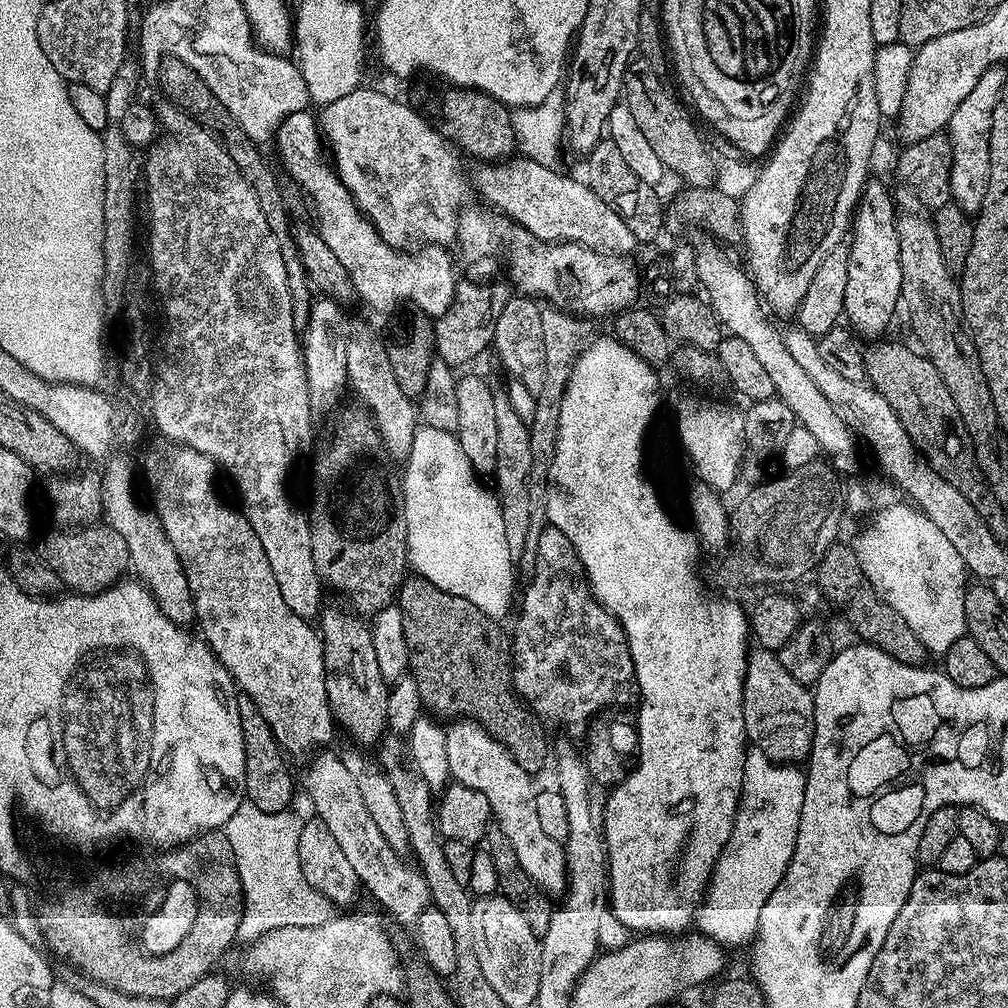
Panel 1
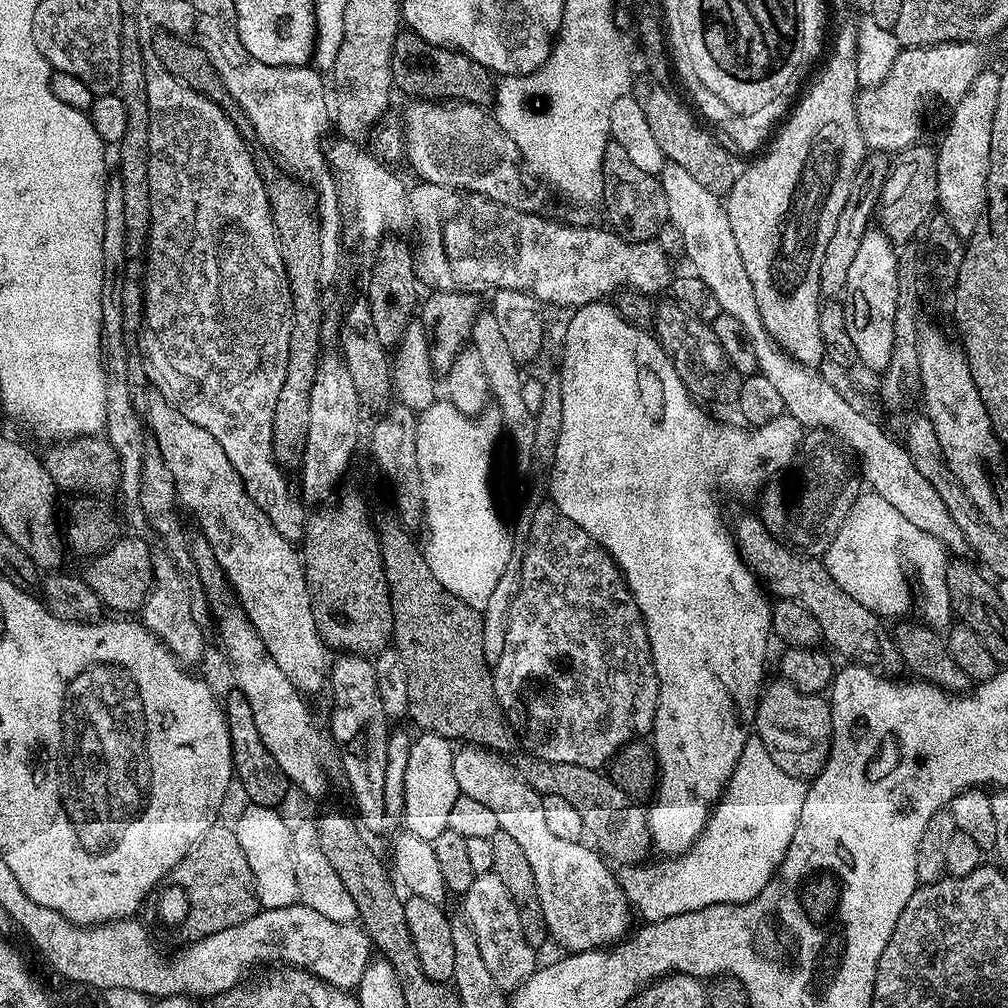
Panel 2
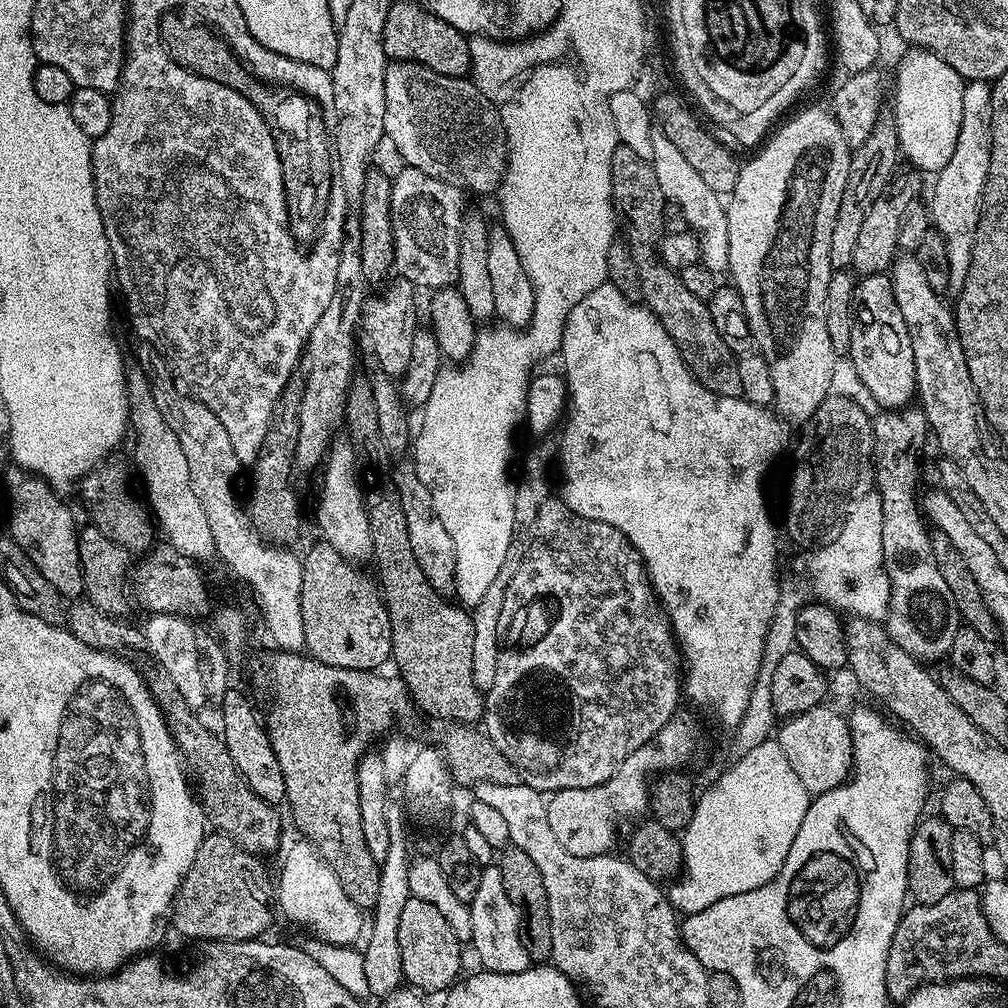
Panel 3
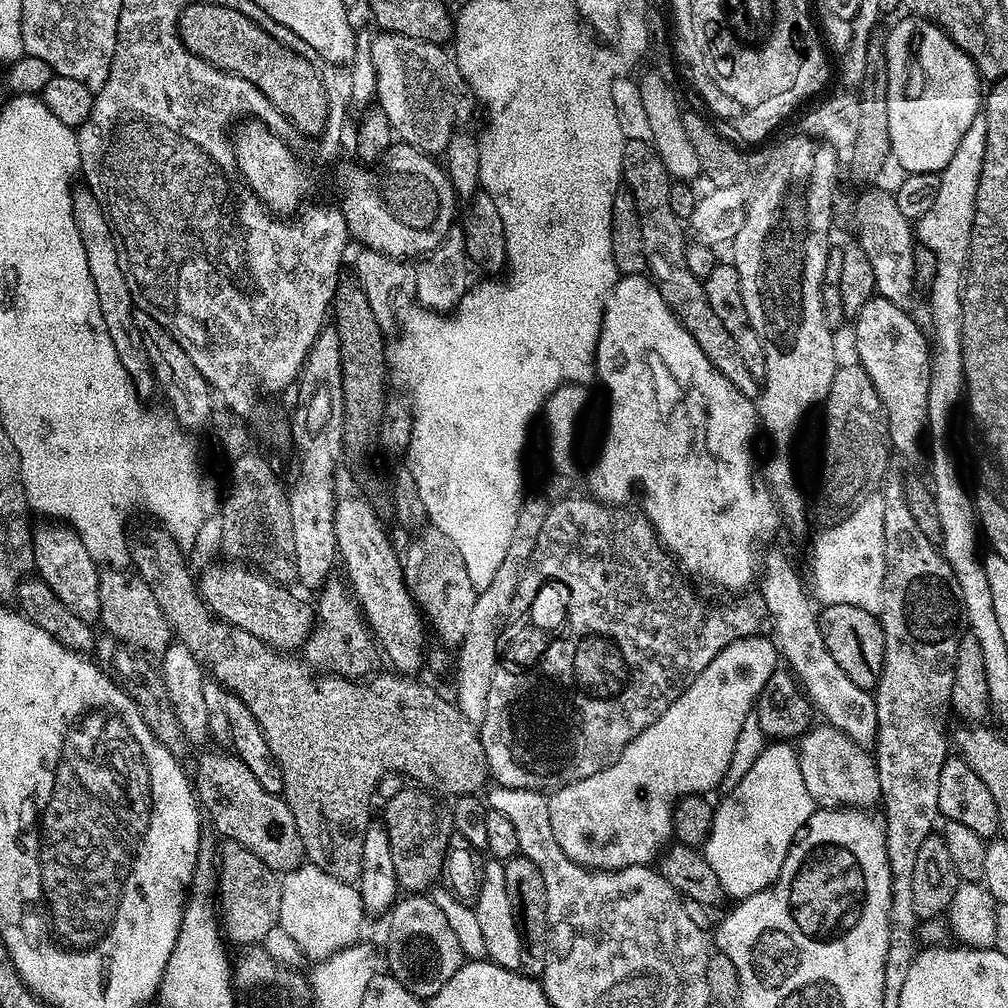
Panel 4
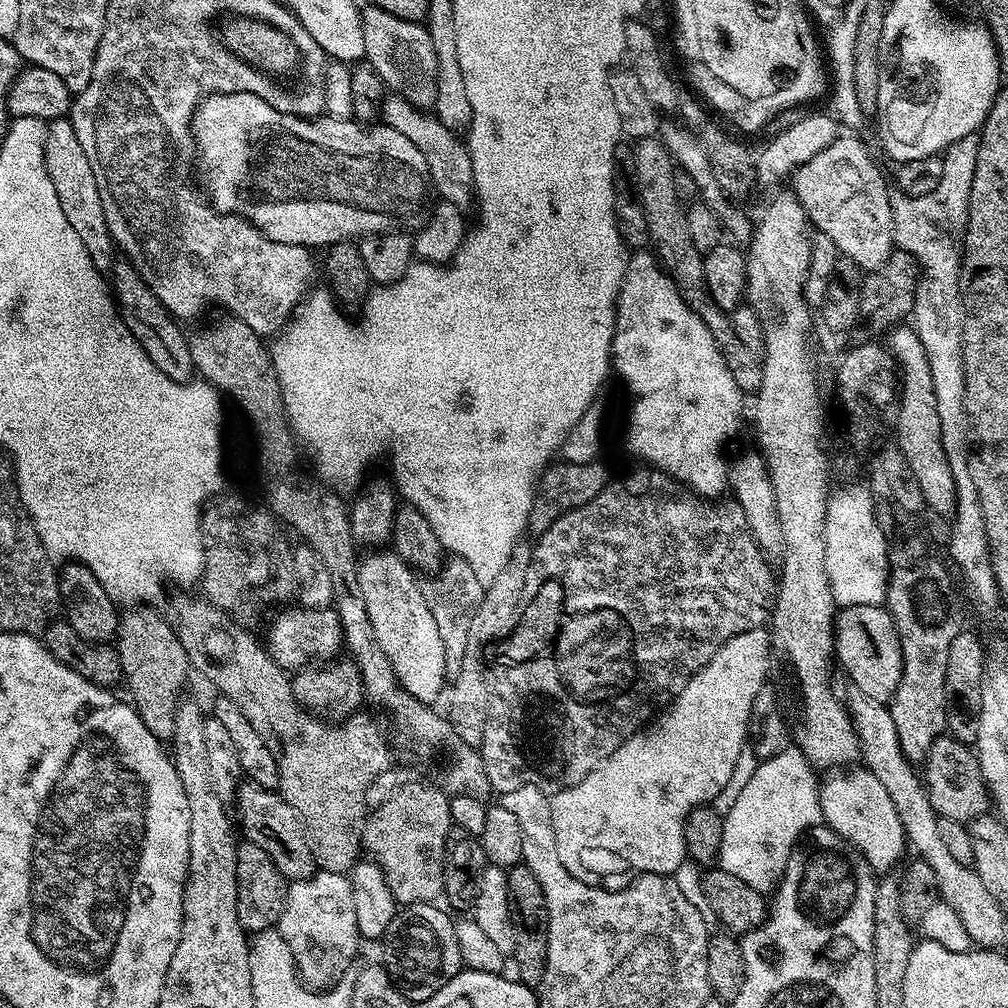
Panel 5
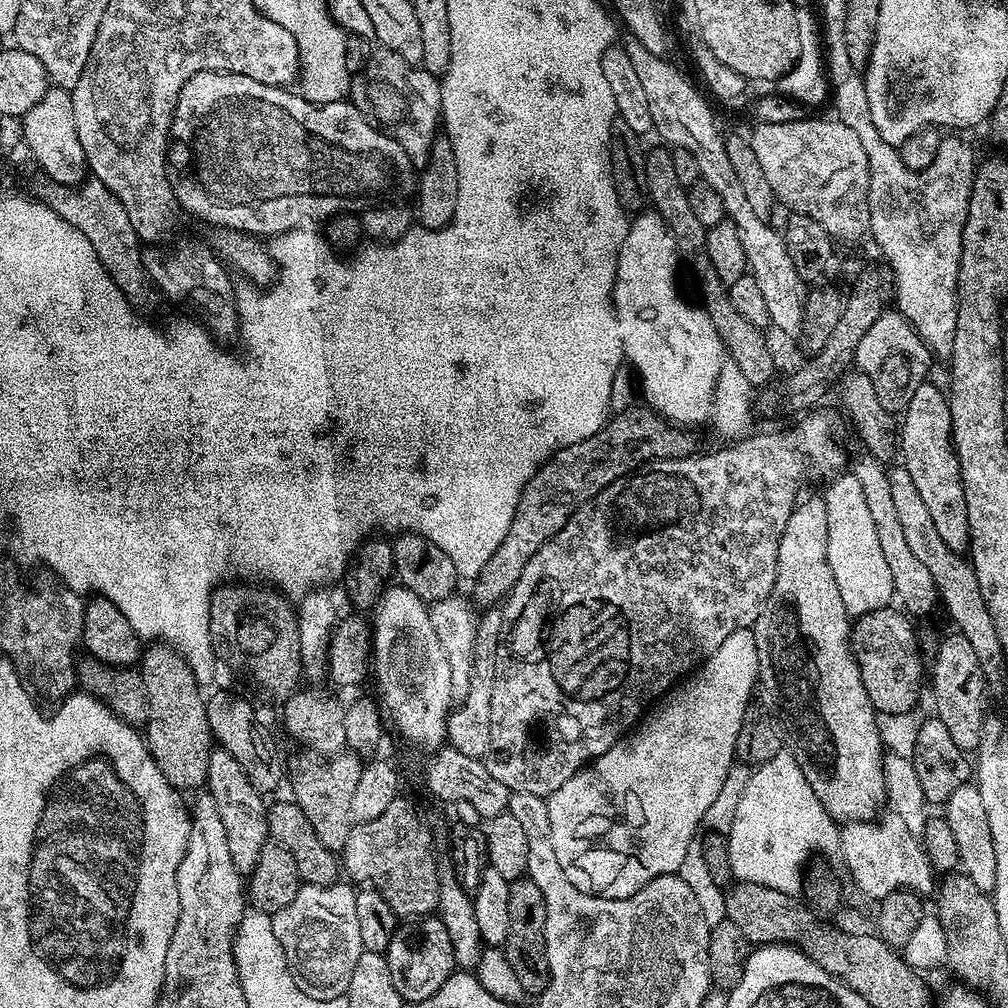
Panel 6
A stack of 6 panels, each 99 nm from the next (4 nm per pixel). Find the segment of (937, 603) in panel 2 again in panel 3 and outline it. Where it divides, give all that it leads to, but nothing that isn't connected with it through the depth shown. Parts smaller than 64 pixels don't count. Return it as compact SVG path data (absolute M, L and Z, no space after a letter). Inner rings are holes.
M868 492L866 498L861 498L858 506L850 510L846 522L840 528L838 538L807 553L808 561L805 562L802 572L807 577L813 597L817 601L831 604L843 613L861 616L867 620L883 621L887 617L890 582L881 564L881 510L882 498L878 492Z

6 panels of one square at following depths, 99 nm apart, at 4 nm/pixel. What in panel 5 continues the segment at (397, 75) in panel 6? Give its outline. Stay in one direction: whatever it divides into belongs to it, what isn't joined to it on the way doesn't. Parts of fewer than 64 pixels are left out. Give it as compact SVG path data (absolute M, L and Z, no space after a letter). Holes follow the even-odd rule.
M395 94L389 95L384 101L382 120L387 127L398 130L398 134L406 134L418 150L422 150L422 158L426 158L428 175L431 183L441 192L447 203L461 210L473 207L476 183L474 182L472 163L468 157L468 149L463 143L458 144L457 135L440 121L435 114L425 114L412 107L408 101Z

